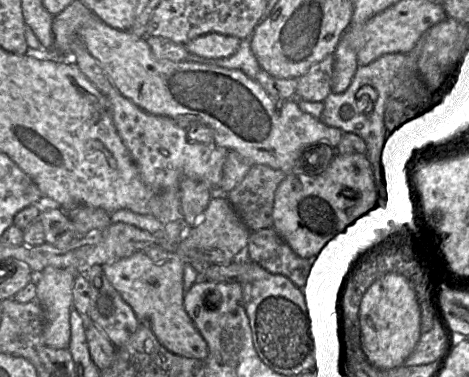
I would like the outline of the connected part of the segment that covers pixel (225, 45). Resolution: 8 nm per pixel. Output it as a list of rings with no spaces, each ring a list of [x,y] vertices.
[[[207,35],[185,45],[190,54],[206,59],[221,60],[234,56],[241,41],[222,35]]]

